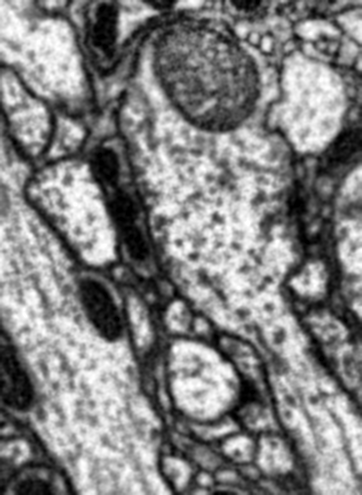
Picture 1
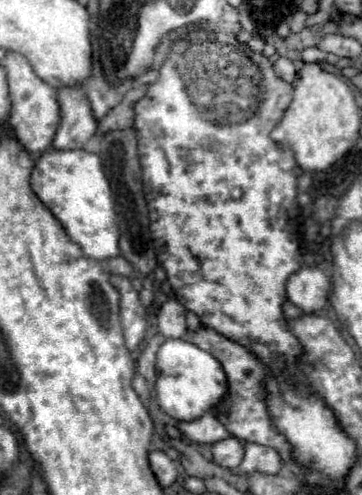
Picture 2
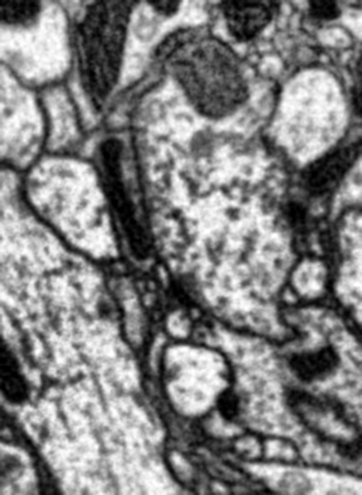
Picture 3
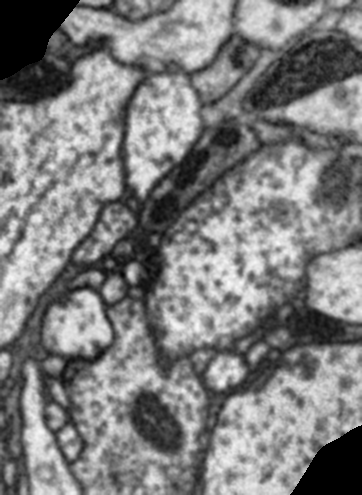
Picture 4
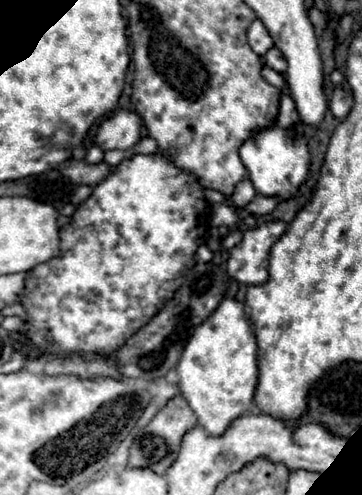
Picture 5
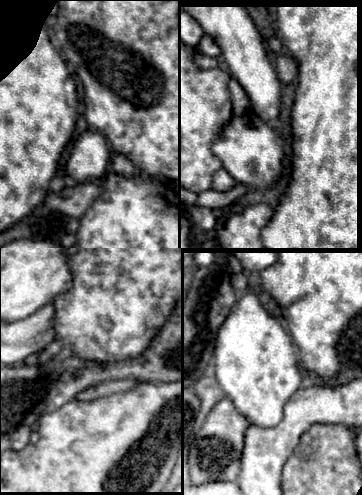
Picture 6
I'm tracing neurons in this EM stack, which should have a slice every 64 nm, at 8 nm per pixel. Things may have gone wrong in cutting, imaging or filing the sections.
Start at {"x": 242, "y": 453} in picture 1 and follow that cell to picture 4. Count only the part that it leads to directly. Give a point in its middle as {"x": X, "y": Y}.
{"x": 56, "y": 417}

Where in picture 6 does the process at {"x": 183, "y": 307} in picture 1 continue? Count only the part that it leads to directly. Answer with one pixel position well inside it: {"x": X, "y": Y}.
{"x": 221, "y": 181}

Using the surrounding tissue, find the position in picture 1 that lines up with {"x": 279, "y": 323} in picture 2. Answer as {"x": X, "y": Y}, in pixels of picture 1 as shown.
{"x": 284, "y": 315}

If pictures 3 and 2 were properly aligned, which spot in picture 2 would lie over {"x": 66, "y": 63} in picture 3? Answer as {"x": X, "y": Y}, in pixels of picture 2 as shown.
{"x": 80, "y": 55}

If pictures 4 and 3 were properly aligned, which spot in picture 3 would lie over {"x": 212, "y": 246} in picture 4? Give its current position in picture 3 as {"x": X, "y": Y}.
{"x": 197, "y": 221}

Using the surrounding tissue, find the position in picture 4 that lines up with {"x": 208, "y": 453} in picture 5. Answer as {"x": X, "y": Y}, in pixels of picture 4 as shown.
{"x": 185, "y": 40}

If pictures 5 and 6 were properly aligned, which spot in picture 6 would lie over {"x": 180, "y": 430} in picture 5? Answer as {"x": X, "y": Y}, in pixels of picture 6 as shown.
{"x": 234, "y": 428}

